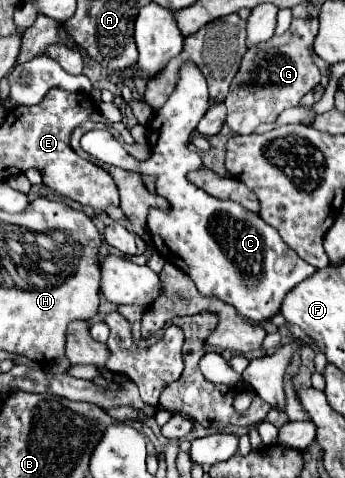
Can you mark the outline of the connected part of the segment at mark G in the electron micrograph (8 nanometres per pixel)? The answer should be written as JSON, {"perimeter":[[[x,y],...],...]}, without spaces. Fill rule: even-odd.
{"perimeter":[[[293,19],[283,35],[273,35],[269,41],[253,45],[243,55],[241,67],[231,81],[227,105],[227,121],[231,133],[249,135],[263,123],[275,123],[283,109],[299,105],[321,81],[321,71],[311,57],[313,39],[317,35],[317,19]]]}

